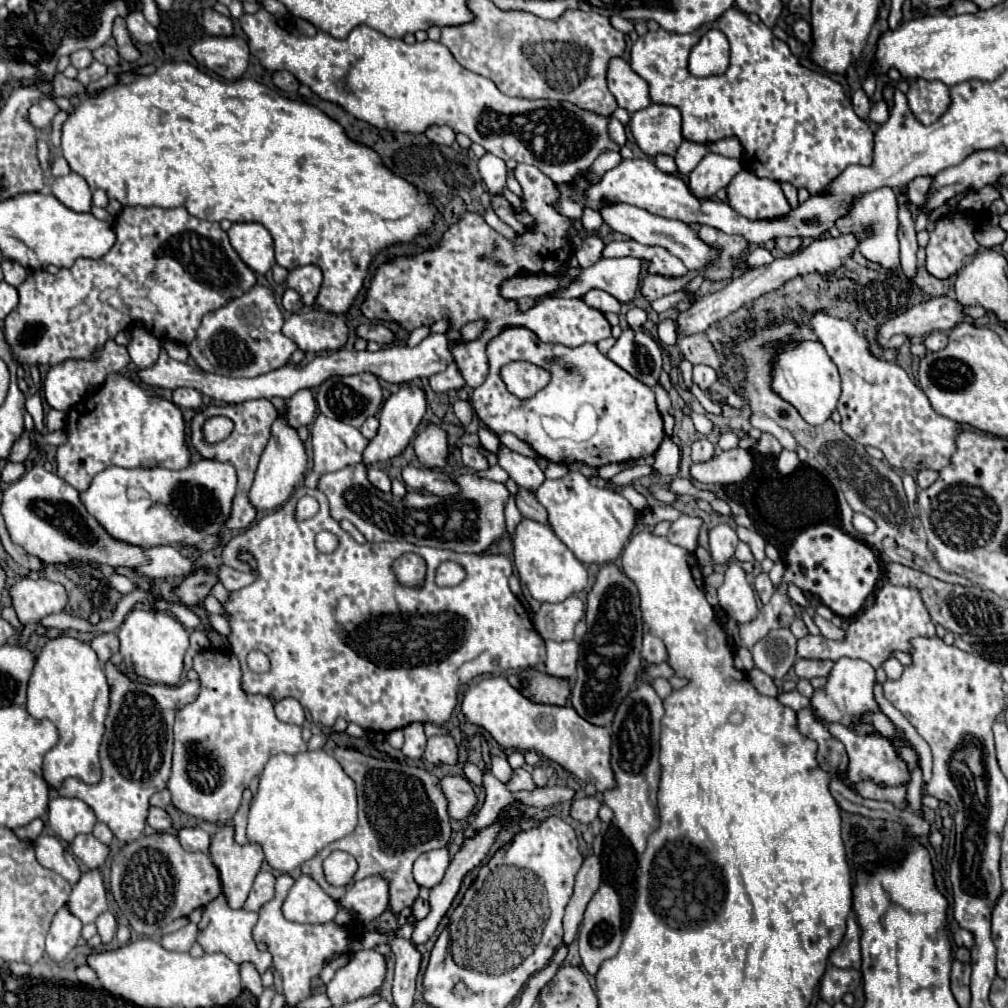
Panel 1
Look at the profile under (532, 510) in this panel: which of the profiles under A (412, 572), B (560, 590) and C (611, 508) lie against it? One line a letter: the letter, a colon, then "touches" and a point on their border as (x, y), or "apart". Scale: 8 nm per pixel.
A: apart
B: touches (536, 521)
C: touches (543, 507)

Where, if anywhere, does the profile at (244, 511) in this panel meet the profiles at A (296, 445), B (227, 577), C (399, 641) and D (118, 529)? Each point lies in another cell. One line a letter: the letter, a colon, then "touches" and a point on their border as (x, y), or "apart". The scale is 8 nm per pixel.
A: touches (251, 504)
B: apart
C: touches (248, 526)
D: touches (230, 510)

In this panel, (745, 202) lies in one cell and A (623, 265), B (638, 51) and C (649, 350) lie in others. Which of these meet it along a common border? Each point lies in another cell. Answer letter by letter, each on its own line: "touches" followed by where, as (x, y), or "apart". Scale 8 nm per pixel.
A: apart
B: touches (760, 176)
C: apart

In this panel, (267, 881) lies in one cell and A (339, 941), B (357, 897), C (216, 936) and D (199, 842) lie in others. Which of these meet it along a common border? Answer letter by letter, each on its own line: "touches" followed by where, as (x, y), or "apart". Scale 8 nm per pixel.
A: touches (273, 895)
B: apart
C: touches (249, 910)
D: apart

